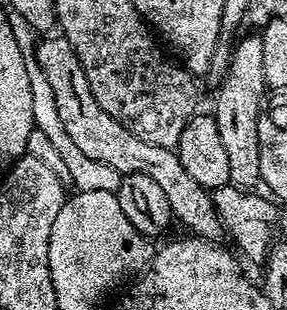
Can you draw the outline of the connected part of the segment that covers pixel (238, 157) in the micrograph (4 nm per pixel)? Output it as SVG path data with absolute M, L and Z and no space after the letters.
M255 32L244 33L244 38L234 43L231 57L227 59L227 73L218 83L219 95L215 98L213 117L217 124L217 132L221 132L221 145L225 148L225 157L229 160L230 185L244 188L255 188L260 185L259 157L257 156L257 124L261 117L259 105L264 105L265 94L268 89L265 84L265 72L261 69L261 40Z

